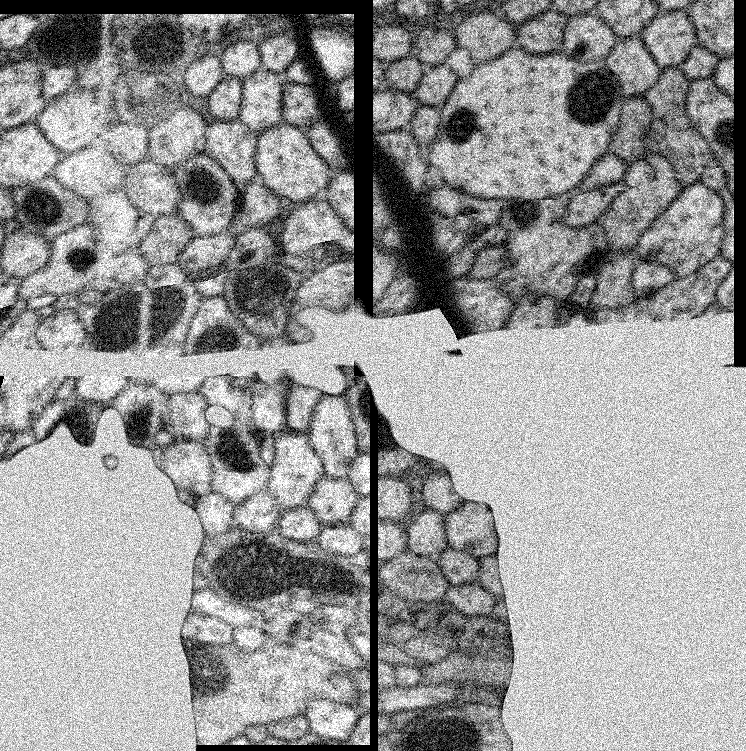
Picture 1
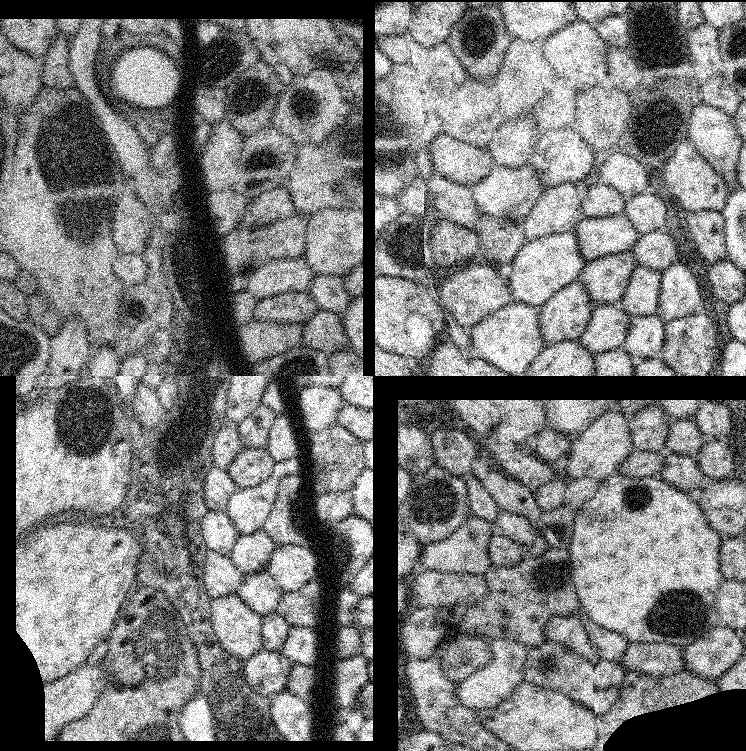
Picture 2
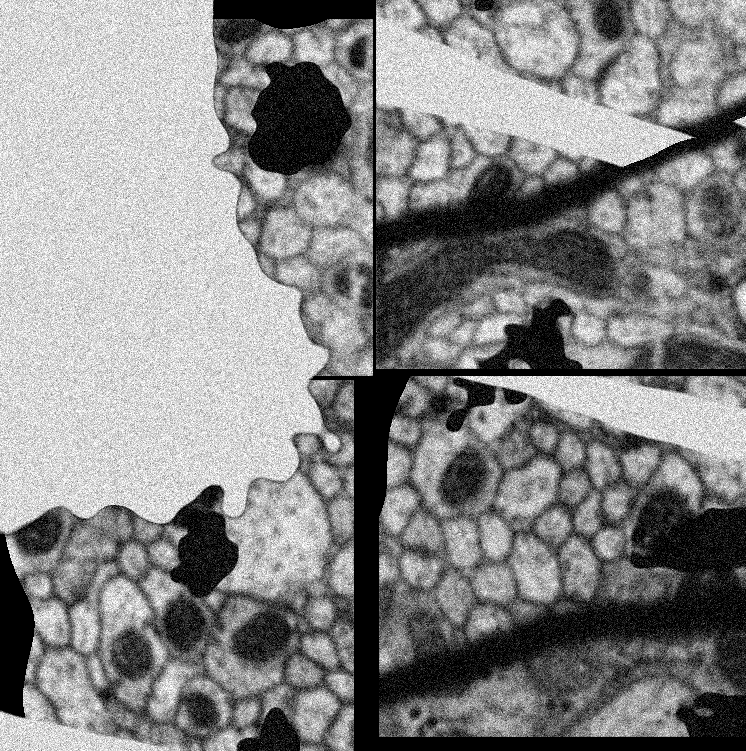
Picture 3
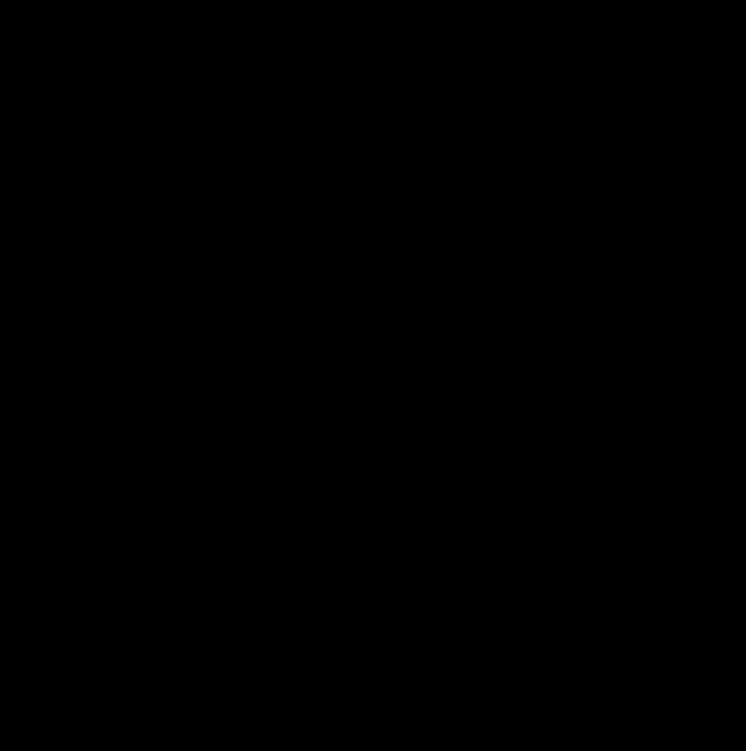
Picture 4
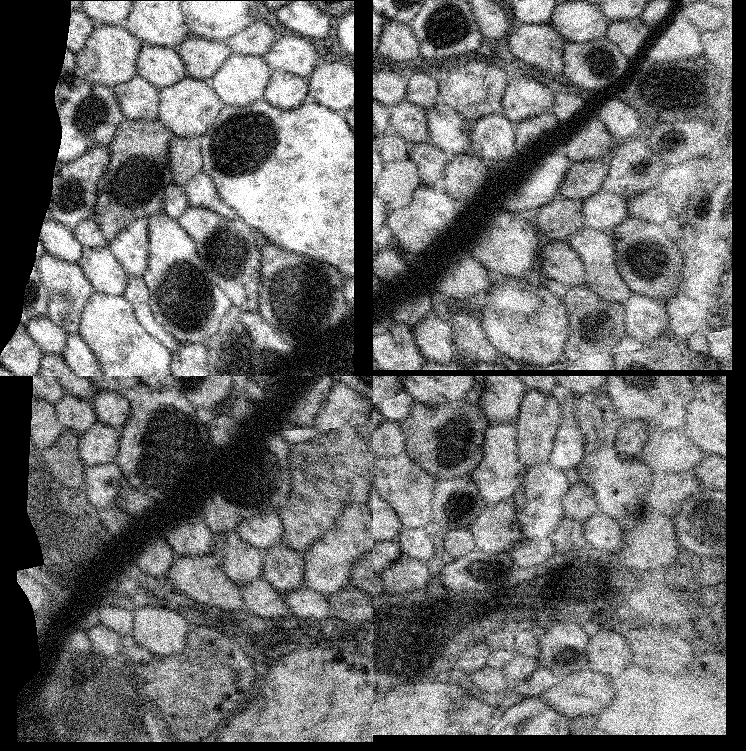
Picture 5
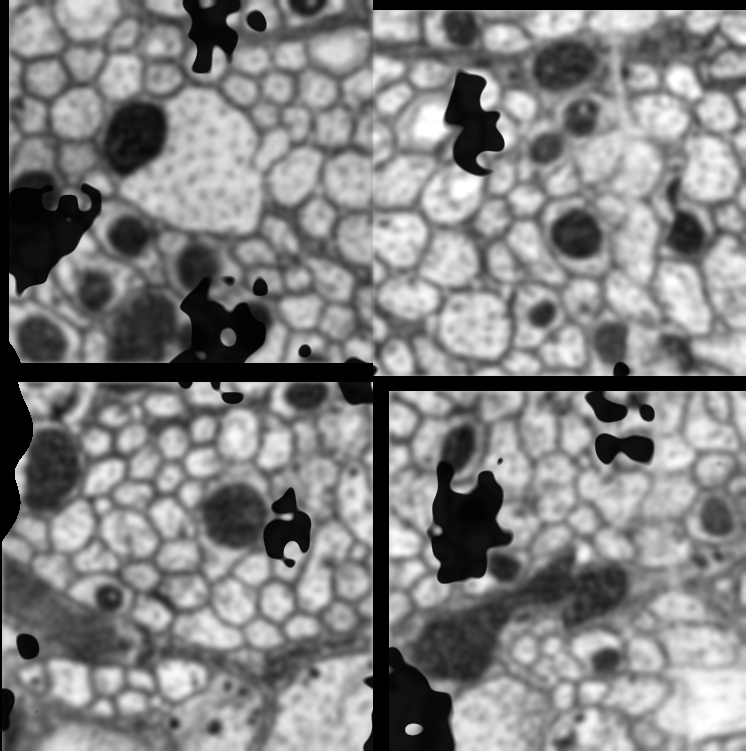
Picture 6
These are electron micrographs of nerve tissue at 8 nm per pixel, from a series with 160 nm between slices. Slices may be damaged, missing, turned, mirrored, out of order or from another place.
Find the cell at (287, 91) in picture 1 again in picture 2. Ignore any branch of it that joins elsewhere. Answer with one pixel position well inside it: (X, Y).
(605, 280)

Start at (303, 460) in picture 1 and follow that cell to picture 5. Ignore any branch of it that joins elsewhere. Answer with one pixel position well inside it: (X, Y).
(537, 507)

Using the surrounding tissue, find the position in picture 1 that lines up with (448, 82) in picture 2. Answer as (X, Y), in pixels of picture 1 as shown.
(86, 248)

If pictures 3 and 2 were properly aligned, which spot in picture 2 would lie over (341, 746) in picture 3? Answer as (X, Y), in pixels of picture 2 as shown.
(423, 517)

